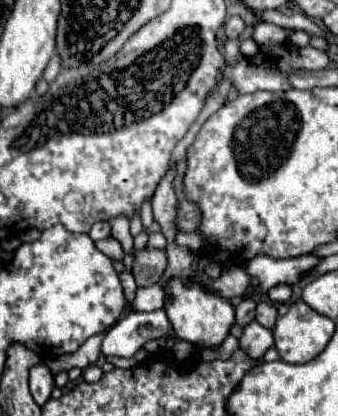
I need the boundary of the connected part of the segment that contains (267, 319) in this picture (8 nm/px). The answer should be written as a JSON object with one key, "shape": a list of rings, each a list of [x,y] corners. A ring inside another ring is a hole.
{"shape":[[[269,300],[259,302],[259,304],[257,304],[255,320],[257,320],[259,324],[263,324],[265,328],[273,330],[273,328],[275,328],[275,322],[277,322],[277,308],[275,308],[275,304],[269,302]]]}

